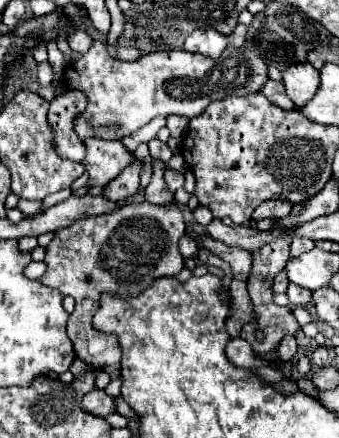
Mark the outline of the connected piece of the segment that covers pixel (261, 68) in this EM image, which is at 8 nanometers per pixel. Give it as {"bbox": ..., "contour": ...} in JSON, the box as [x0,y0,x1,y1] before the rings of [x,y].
{"bbox":[63,40,267,140],"contour":[[[95,40],[87,54],[67,64],[63,72],[67,90],[79,90],[87,96],[85,112],[77,114],[73,130],[81,140],[105,138],[121,140],[149,124],[155,116],[199,116],[209,102],[227,94],[245,96],[259,92],[267,82],[267,64],[251,48],[229,48],[229,58],[207,58],[187,54],[185,50],[163,50],[143,54],[133,62],[119,62],[107,54],[105,42]]]}

